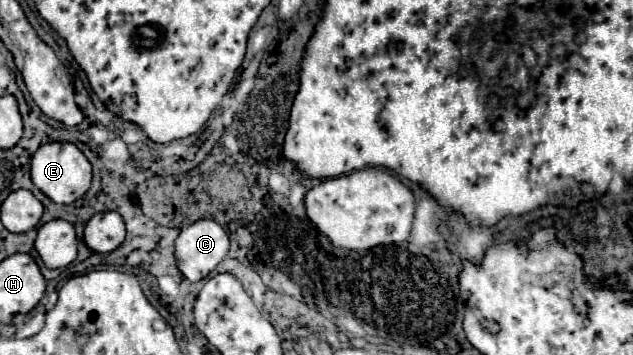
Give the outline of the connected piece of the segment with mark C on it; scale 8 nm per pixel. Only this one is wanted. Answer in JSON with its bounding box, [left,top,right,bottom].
[175,220,229,282]

